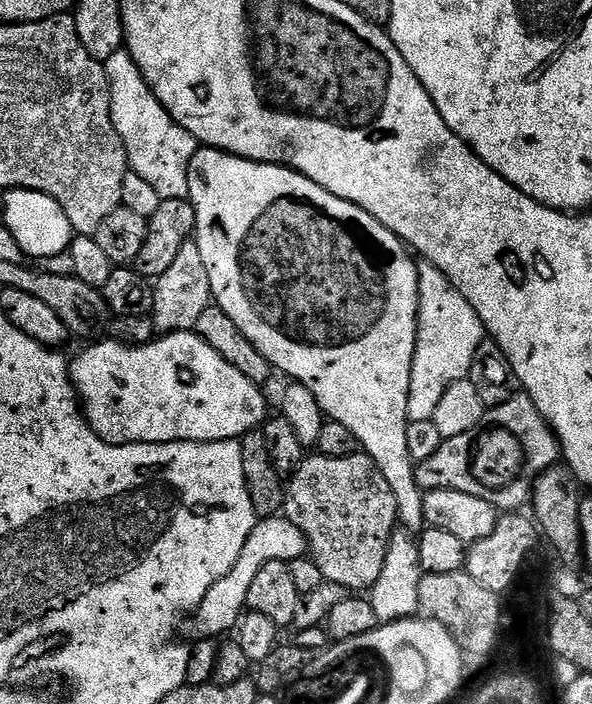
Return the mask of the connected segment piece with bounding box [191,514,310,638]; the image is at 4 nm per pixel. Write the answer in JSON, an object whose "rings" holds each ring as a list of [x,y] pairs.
{"rings":[[[283,515],[261,519],[254,526],[250,538],[246,538],[246,546],[242,546],[242,554],[238,554],[238,562],[234,562],[230,574],[226,574],[226,578],[222,578],[218,582],[214,582],[214,586],[210,586],[206,598],[202,598],[202,602],[197,606],[191,617],[192,624],[196,627],[195,635],[200,638],[220,638],[223,632],[231,633],[245,611],[250,582],[254,582],[258,570],[262,570],[262,566],[266,566],[266,562],[303,560],[309,555],[309,552],[308,540],[302,534],[302,530],[298,530],[298,526],[294,526],[289,520],[284,519]]]}

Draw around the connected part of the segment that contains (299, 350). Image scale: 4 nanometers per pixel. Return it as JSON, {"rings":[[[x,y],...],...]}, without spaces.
{"rings":[[[197,147],[194,158],[190,162],[190,170],[188,171],[188,199],[192,201],[192,205],[196,211],[194,239],[198,250],[202,250],[202,263],[206,265],[206,274],[210,274],[210,290],[212,291],[212,299],[215,307],[222,309],[226,314],[230,314],[230,319],[234,321],[234,326],[238,326],[238,330],[242,330],[242,334],[246,334],[246,338],[250,338],[250,342],[254,342],[258,354],[262,354],[267,358],[277,373],[285,372],[289,376],[287,378],[289,381],[306,386],[306,390],[310,390],[310,394],[314,394],[314,398],[318,398],[318,406],[324,411],[324,415],[328,420],[342,422],[342,426],[346,426],[346,430],[350,430],[350,434],[354,434],[357,445],[376,463],[378,470],[382,474],[382,478],[386,478],[386,482],[390,482],[390,491],[394,494],[396,515],[399,523],[413,534],[423,532],[426,527],[424,522],[424,492],[416,484],[414,462],[410,458],[410,450],[406,450],[406,430],[408,429],[409,422],[408,399],[410,398],[410,374],[412,373],[412,359],[414,358],[414,350],[416,349],[416,324],[418,322],[418,310],[420,309],[420,299],[418,298],[418,274],[420,270],[413,253],[409,251],[403,240],[399,240],[390,230],[386,230],[386,226],[382,226],[382,222],[378,222],[366,210],[362,210],[354,202],[343,200],[334,194],[330,194],[330,190],[326,190],[322,186],[310,182],[310,178],[306,178],[300,172],[295,172],[293,168],[286,168],[278,164],[259,164],[256,160],[244,160],[240,156],[231,156],[228,152],[221,152],[219,148]]]}

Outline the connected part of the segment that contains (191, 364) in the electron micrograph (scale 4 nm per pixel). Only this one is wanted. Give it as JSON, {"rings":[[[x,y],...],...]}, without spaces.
{"rings":[[[195,331],[191,332],[169,332],[154,338],[149,344],[119,344],[117,340],[111,338],[101,339],[99,342],[92,342],[87,345],[85,352],[80,352],[70,364],[70,375],[72,386],[76,389],[78,403],[83,411],[85,420],[92,427],[96,435],[101,436],[107,444],[165,444],[166,442],[218,442],[219,440],[240,440],[241,437],[259,429],[269,415],[268,404],[264,401],[261,389],[242,370],[234,370],[214,346],[206,346],[206,342]]]}

